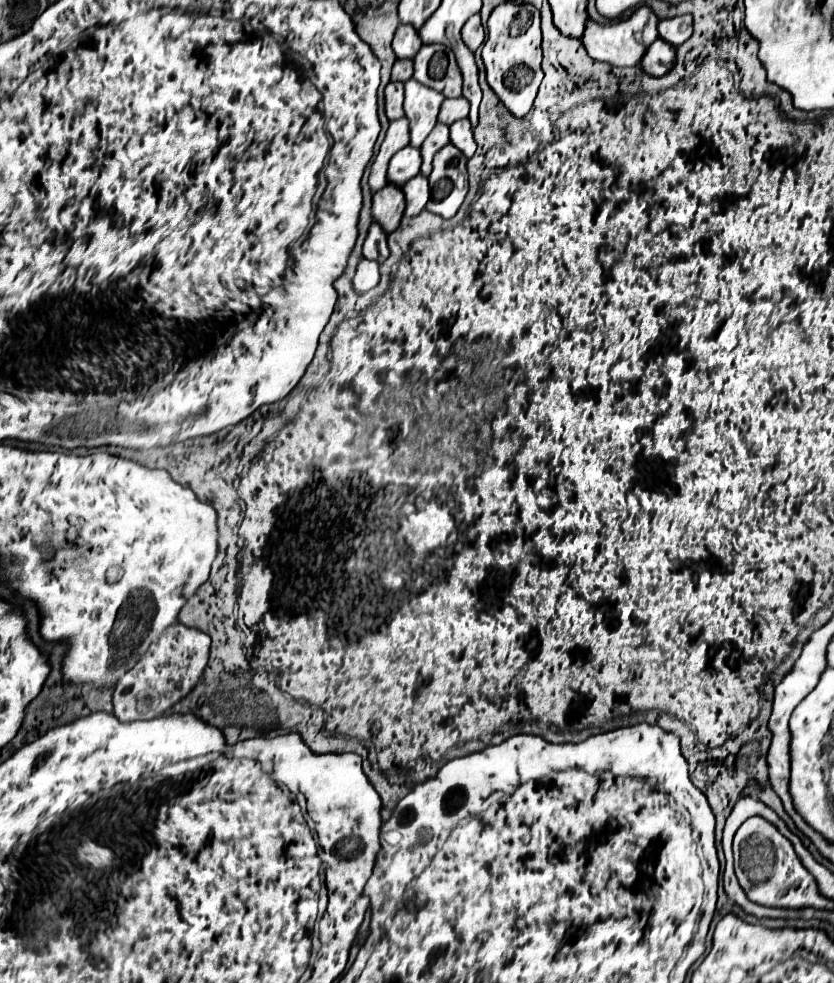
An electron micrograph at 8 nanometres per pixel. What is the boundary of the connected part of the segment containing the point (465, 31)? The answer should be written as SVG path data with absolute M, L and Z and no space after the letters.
M474 14L474 16L464 24L464 28L462 28L462 40L464 40L464 44L466 44L472 52L482 44L482 40L484 40L484 28L482 28L482 24L480 24L480 16L478 16L478 14Z

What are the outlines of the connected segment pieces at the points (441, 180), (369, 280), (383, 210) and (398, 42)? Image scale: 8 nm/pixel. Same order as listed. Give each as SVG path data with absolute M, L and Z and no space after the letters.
M446 144L442 150L438 150L428 182L432 196L426 204L426 210L442 218L452 218L468 192L466 158L462 152L458 152L458 148L452 144Z
M362 260L356 268L356 276L352 280L354 284L354 290L358 294L364 294L372 288L376 288L380 282L380 272L378 272L378 264L372 262L372 260Z
M388 184L372 196L372 222L382 224L386 234L394 232L402 220L404 212L404 194L400 188Z
M400 24L396 30L396 36L394 36L394 42L392 42L396 58L400 58L400 60L414 58L418 54L420 46L422 46L422 40L420 40L418 32L410 24Z

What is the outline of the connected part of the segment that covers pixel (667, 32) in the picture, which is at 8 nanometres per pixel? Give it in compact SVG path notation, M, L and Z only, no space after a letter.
M684 14L674 18L664 18L658 24L658 32L660 32L660 38L670 42L672 46L680 46L692 36L692 16Z

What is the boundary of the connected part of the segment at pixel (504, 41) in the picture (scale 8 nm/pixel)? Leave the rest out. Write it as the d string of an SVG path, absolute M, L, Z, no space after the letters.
M510 2L494 8L494 12L488 18L488 38L482 48L482 60L486 66L488 84L496 92L496 96L502 100L502 104L510 110L510 114L516 118L524 118L530 112L538 86L544 78L542 68L540 68L542 48L540 48L540 14L538 14L538 10L534 6L524 6L528 12L532 12L532 26L522 36L512 38L508 34L508 28L510 28L512 20L516 18L516 14L520 12L520 8L522 6L514 6Z

